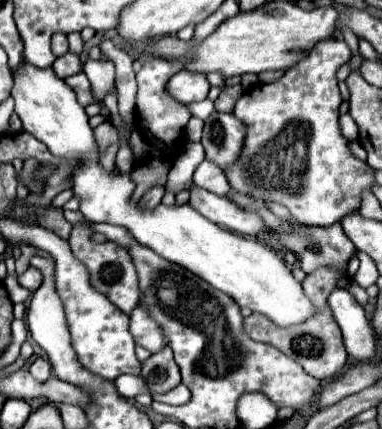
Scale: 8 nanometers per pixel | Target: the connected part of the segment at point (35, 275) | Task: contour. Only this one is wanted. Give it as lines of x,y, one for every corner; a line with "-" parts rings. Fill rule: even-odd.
29,268
29,270
23,272
17,280
19,280
19,284
21,284
23,288
27,288
29,292
35,292
35,290
41,286
41,272
35,270
35,268

